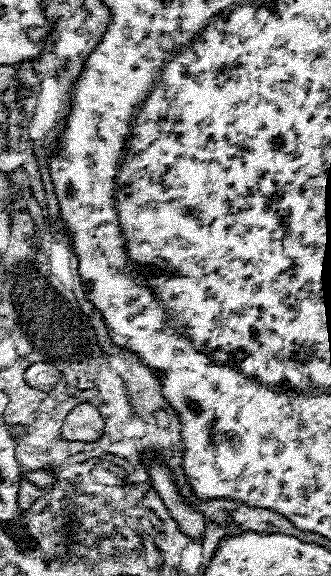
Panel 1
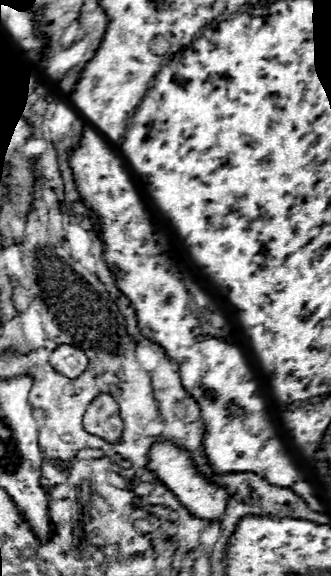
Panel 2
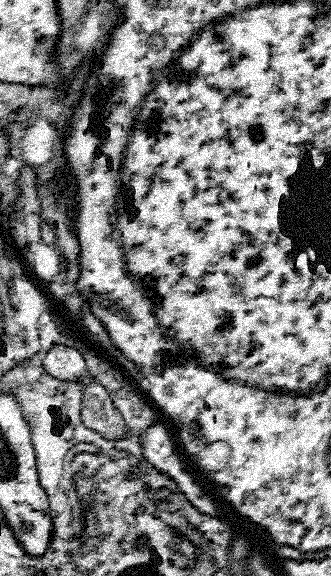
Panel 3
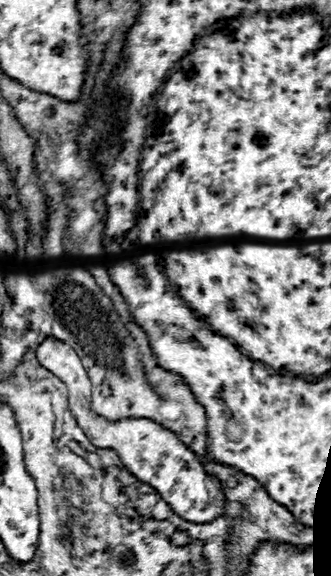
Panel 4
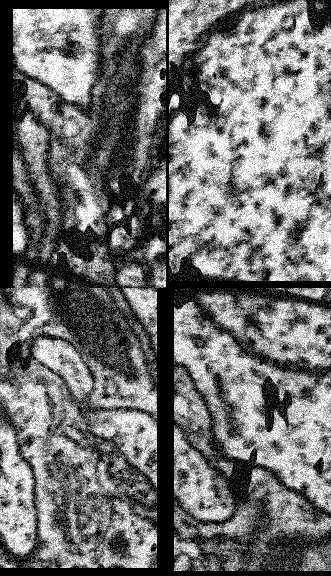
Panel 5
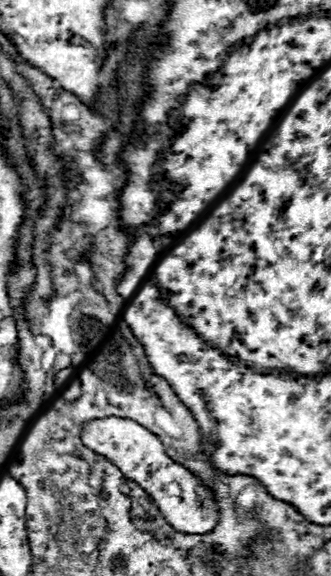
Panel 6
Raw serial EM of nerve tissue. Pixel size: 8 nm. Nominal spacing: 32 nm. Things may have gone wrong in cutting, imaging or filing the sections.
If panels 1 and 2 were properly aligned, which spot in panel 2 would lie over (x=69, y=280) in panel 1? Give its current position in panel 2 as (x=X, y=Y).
(x=92, y=264)

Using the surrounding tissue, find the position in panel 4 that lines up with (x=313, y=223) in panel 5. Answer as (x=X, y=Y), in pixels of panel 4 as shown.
(x=312, y=226)

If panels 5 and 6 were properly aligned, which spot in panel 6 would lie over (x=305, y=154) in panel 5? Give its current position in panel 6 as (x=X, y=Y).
(x=291, y=138)

